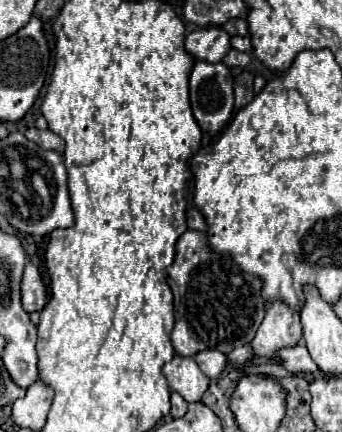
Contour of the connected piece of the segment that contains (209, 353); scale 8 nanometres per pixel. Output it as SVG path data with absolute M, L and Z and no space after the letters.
M203 350L193 356L197 366L203 370L205 376L209 378L219 378L227 366L227 356L219 350Z

